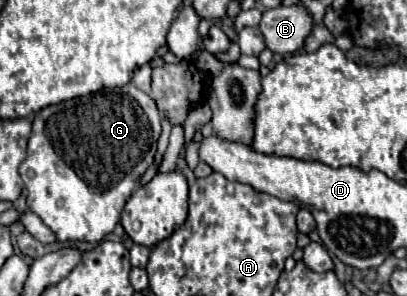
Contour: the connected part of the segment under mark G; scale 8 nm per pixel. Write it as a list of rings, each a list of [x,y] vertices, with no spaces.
[[[131,82],[121,88],[103,88],[89,96],[43,108],[33,116],[27,158],[19,166],[19,174],[27,188],[29,210],[53,230],[59,242],[101,242],[113,232],[125,202],[137,188],[145,170],[153,164],[159,136],[161,112],[155,100]]]

